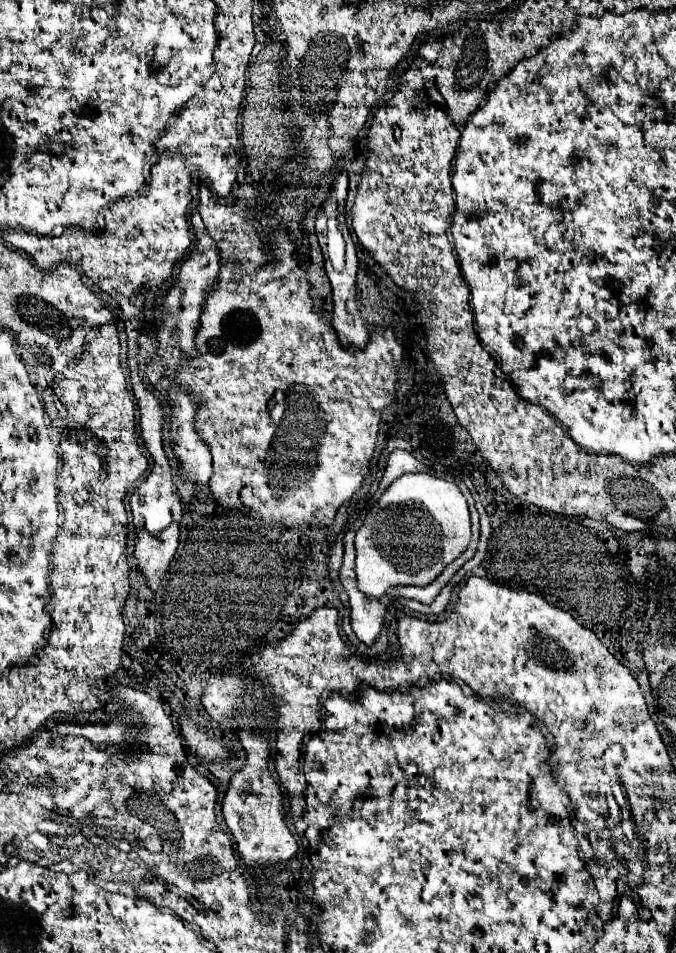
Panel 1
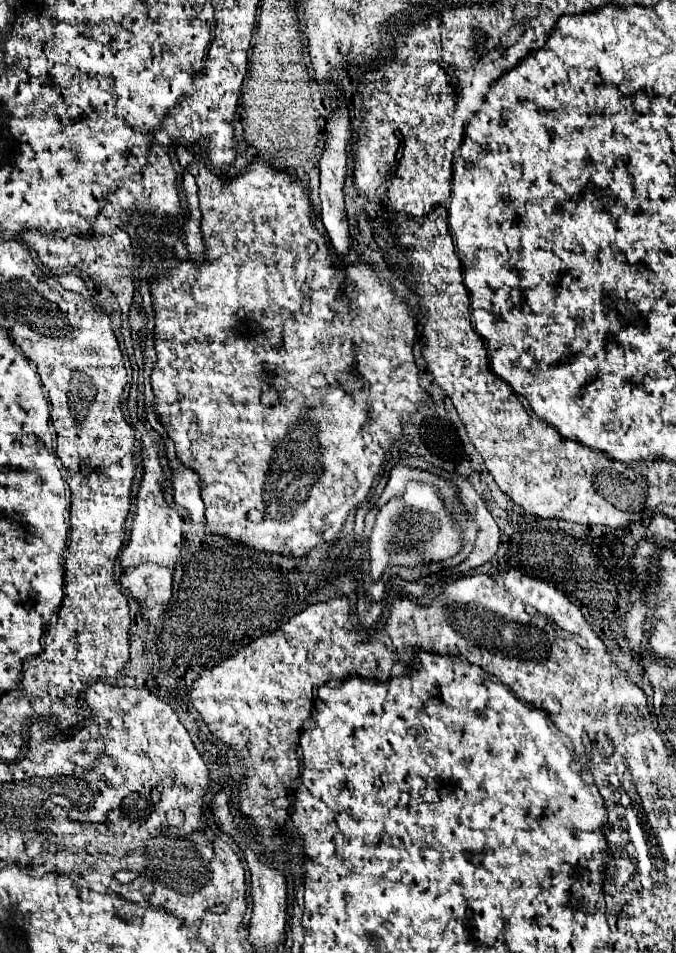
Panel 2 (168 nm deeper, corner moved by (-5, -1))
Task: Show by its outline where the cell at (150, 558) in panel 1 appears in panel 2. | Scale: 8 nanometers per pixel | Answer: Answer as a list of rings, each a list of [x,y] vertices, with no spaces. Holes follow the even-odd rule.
[[[145,564],[137,566],[137,570],[129,570],[129,574],[123,574],[119,582],[141,606],[141,616],[153,622],[169,604],[173,572],[153,564]]]

